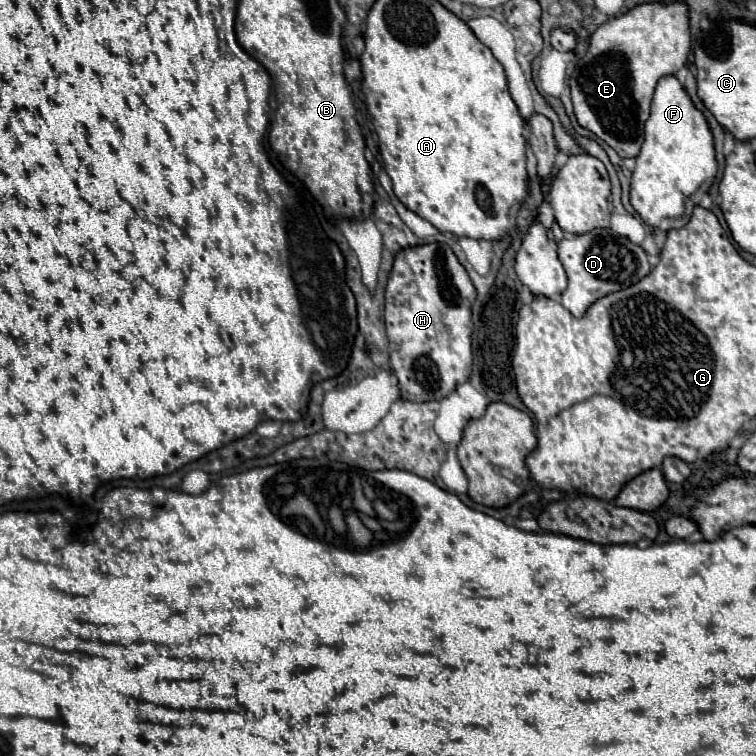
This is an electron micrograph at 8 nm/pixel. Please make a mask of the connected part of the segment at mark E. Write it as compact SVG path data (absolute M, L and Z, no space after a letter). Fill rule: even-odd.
M683 1L671 3L643 3L635 5L623 15L611 17L599 25L589 37L589 49L575 65L569 77L571 99L575 105L575 115L579 125L587 127L593 135L611 145L621 157L633 157L639 153L643 143L643 127L649 117L649 103L659 77L677 73L691 49L691 29L689 29L689 5Z

